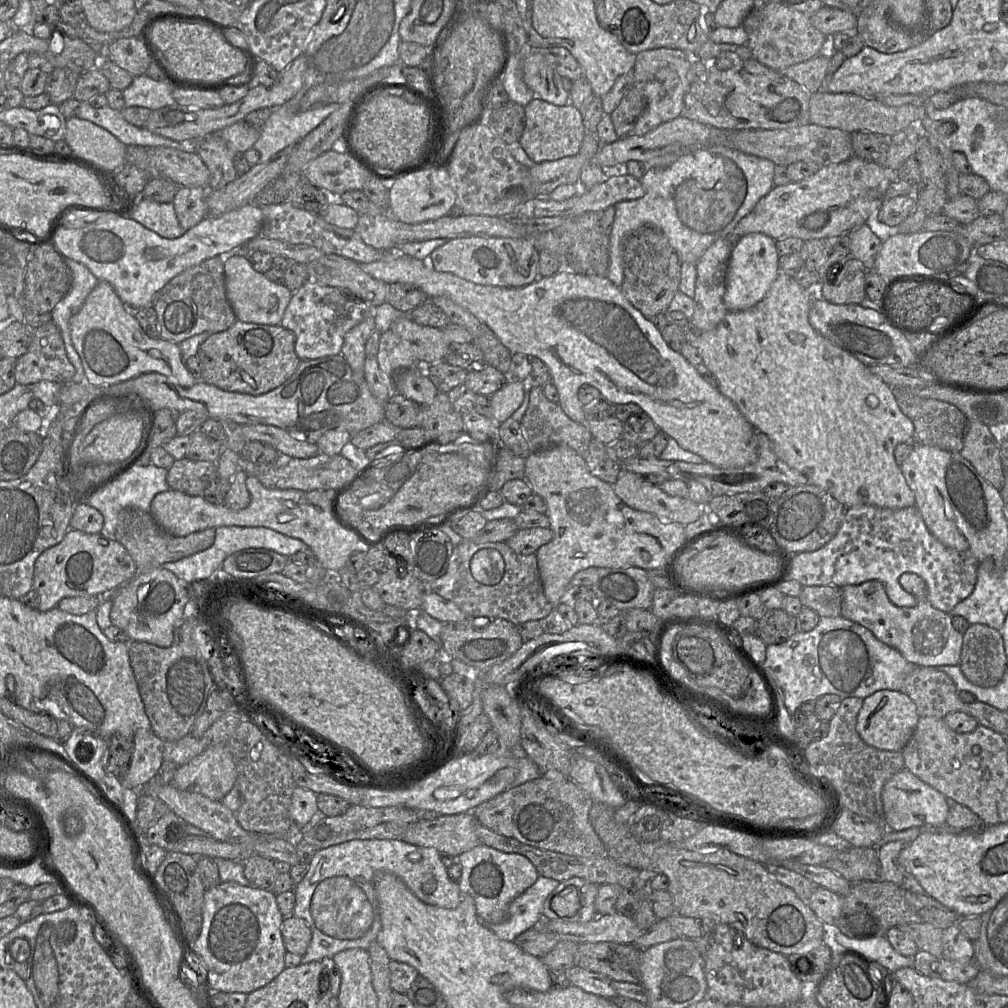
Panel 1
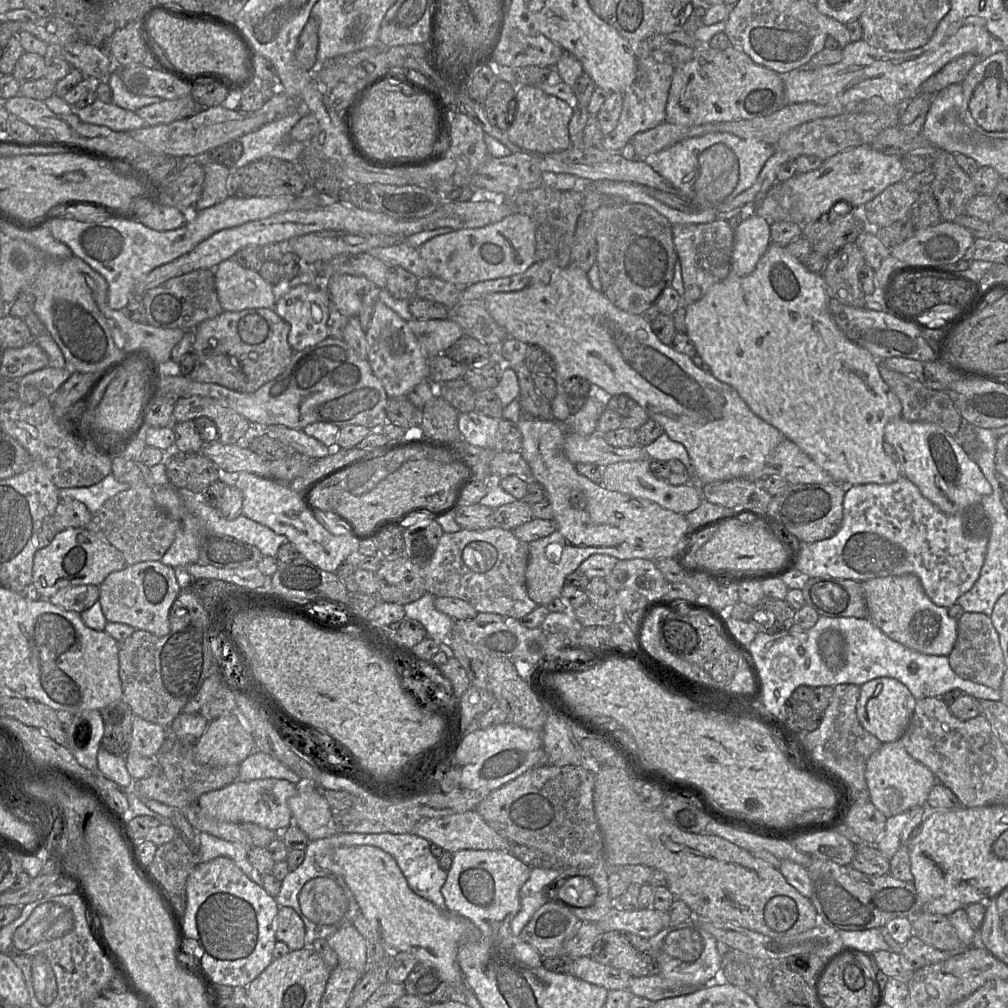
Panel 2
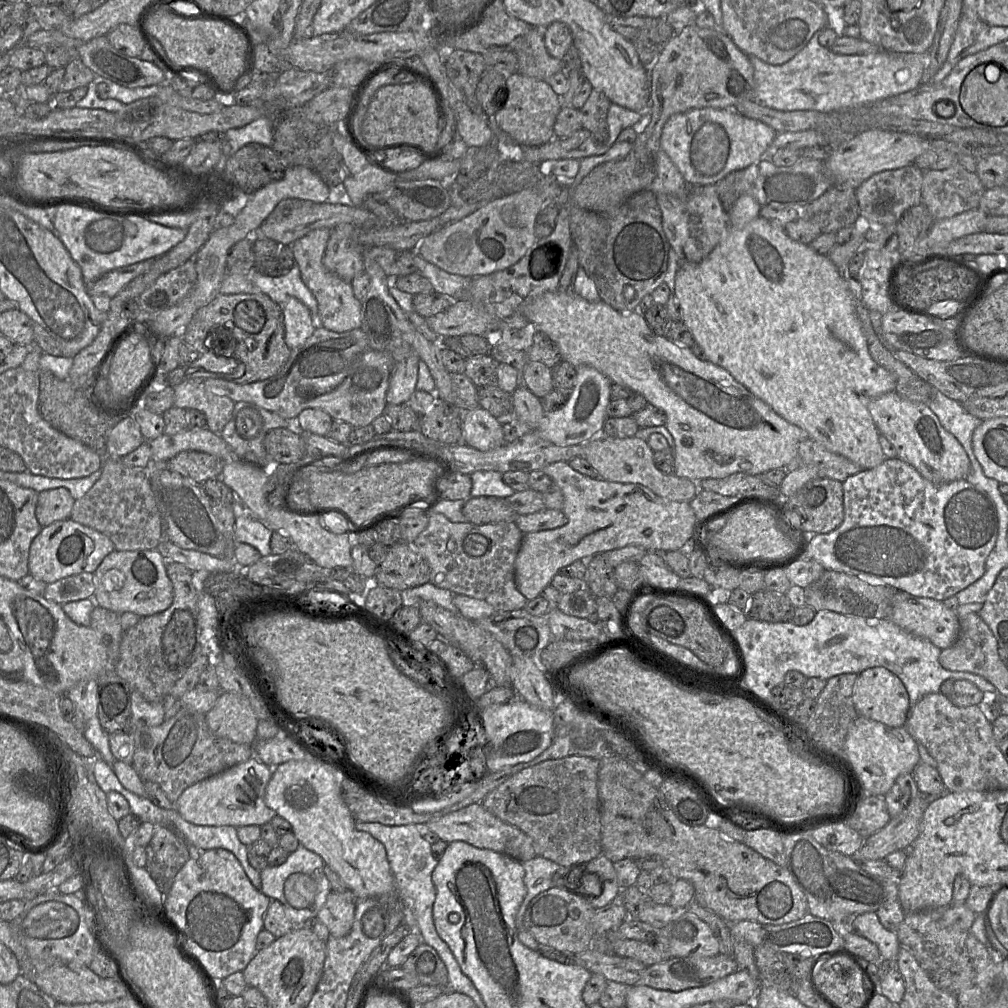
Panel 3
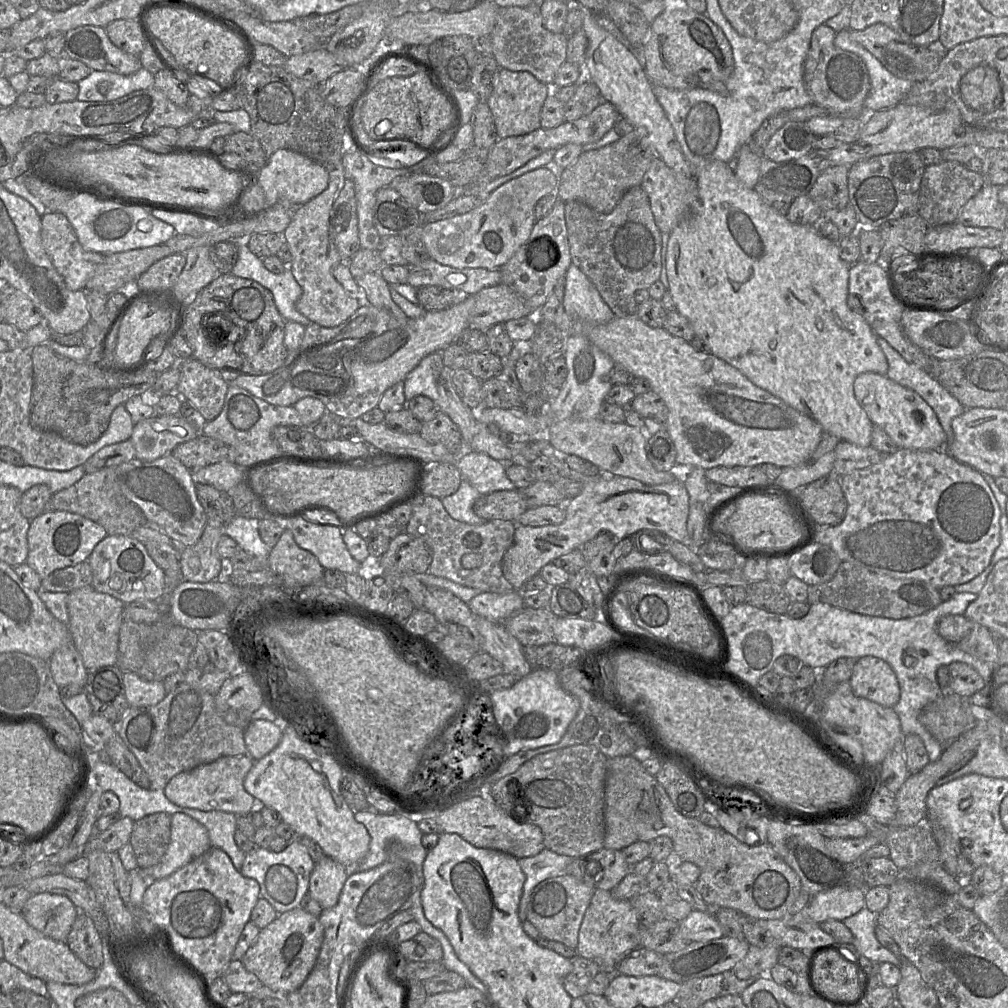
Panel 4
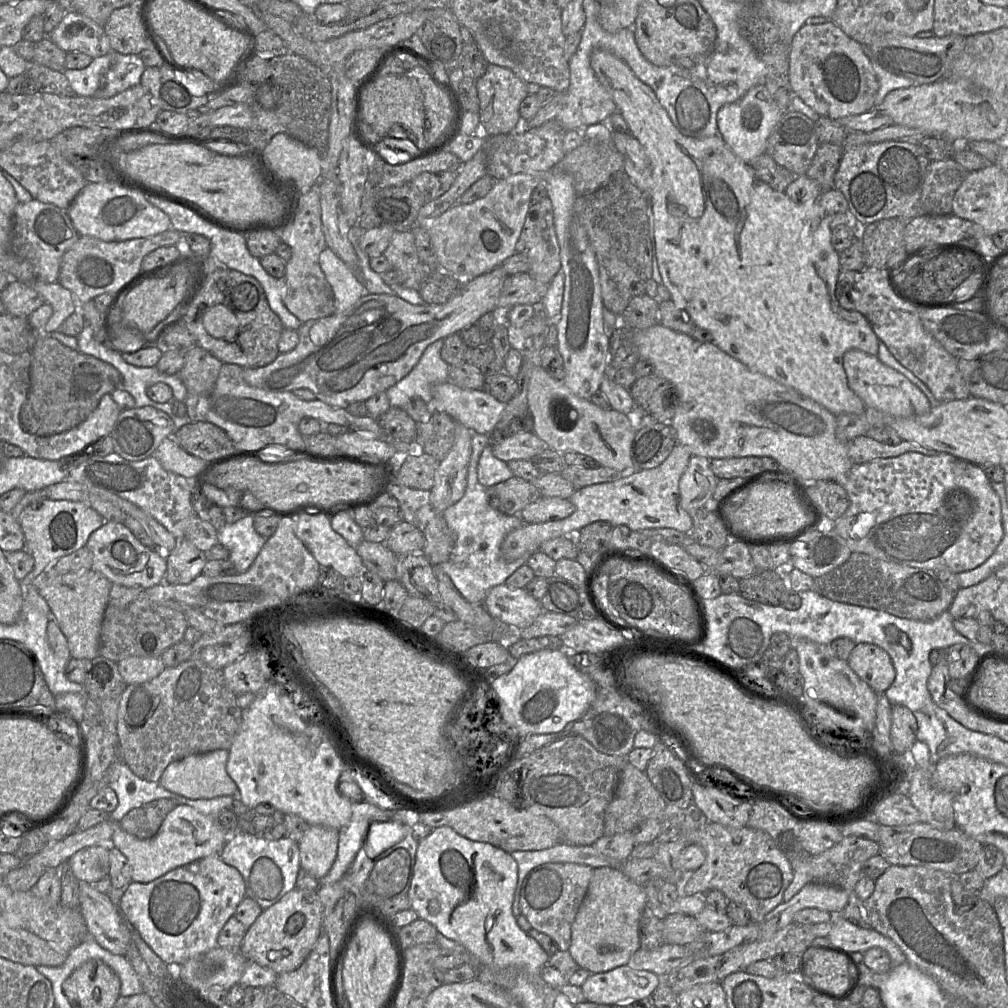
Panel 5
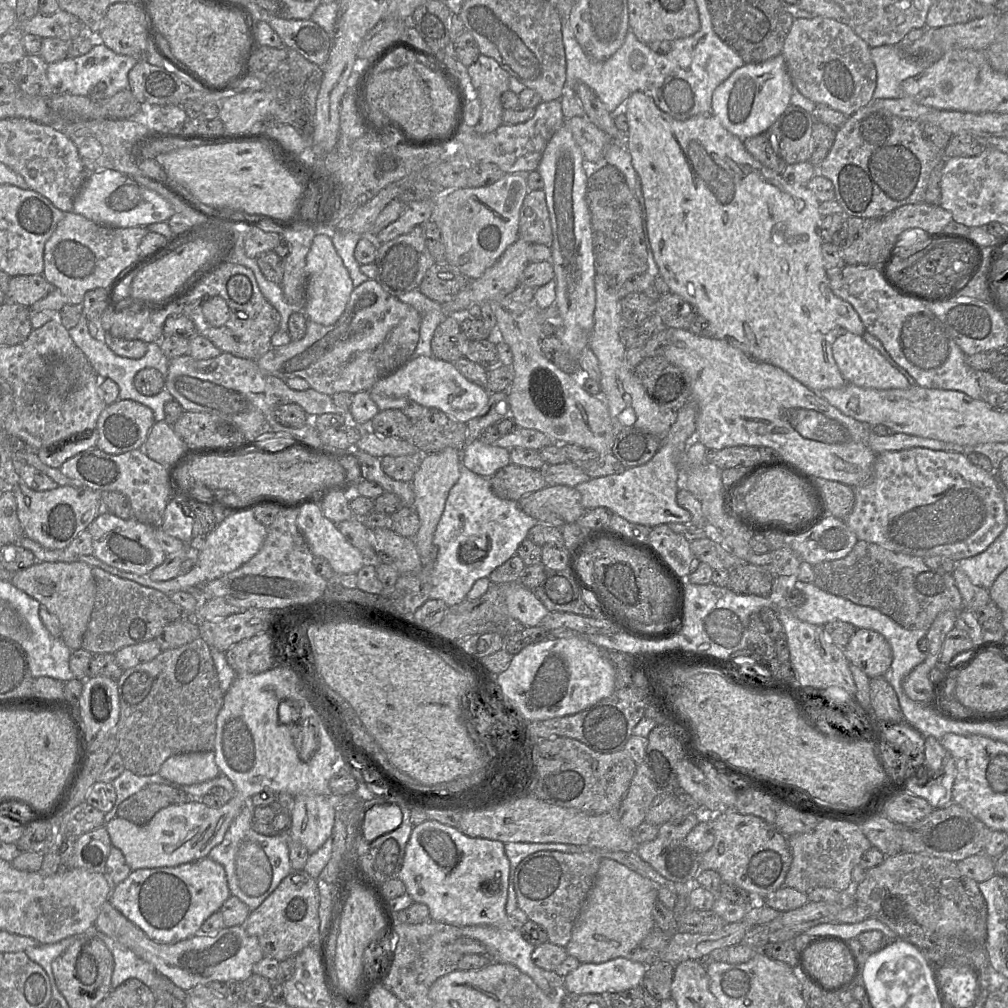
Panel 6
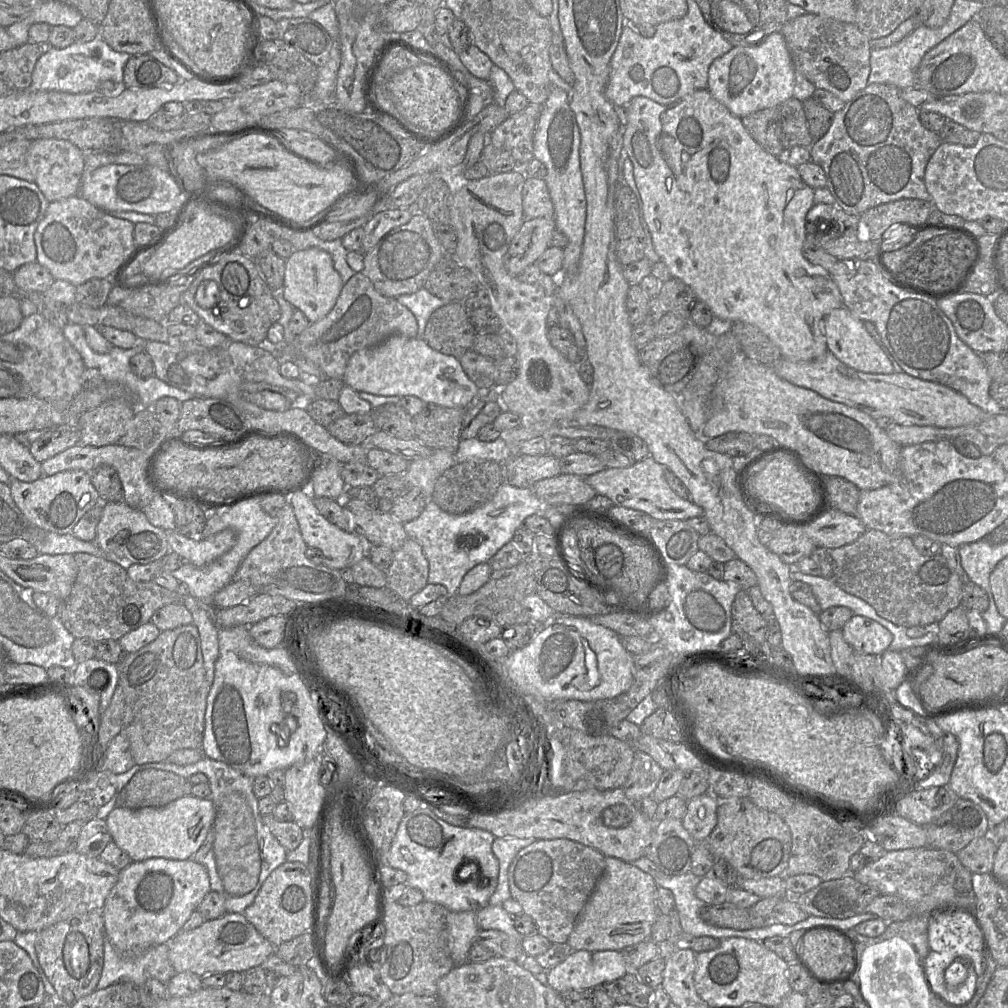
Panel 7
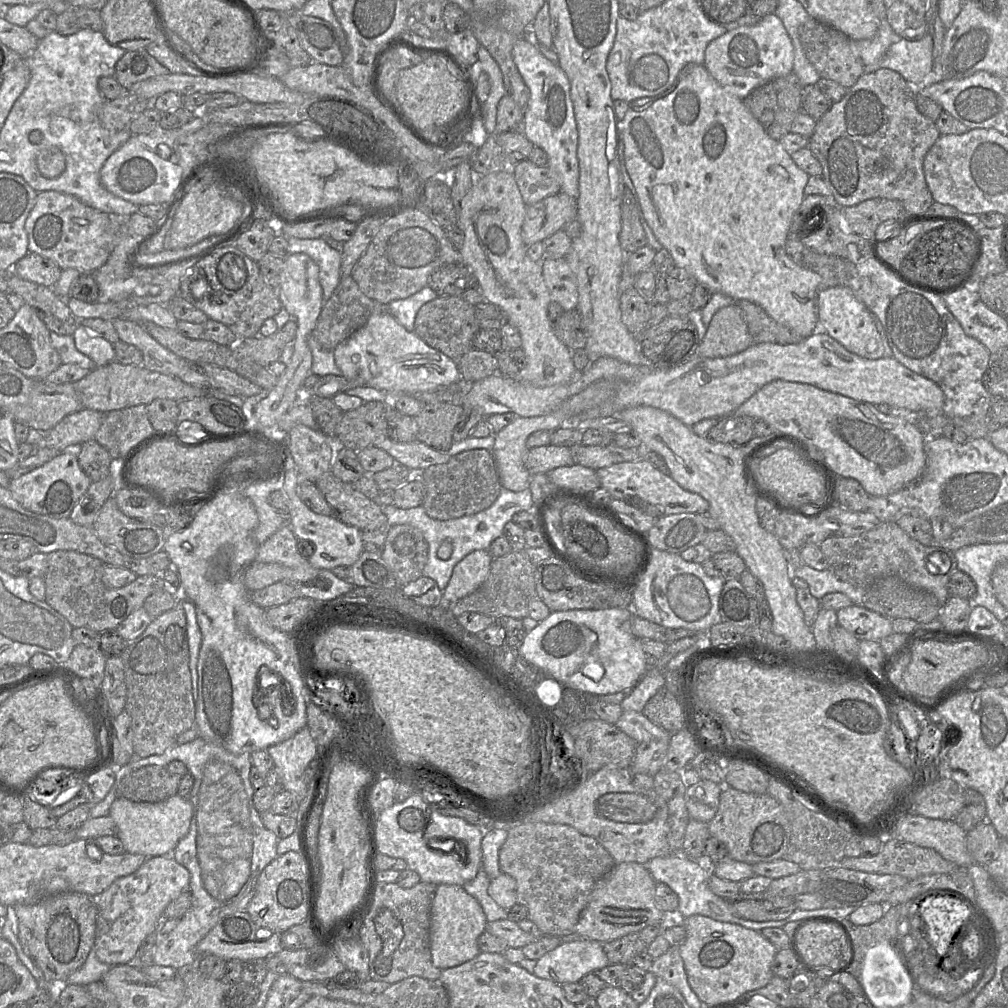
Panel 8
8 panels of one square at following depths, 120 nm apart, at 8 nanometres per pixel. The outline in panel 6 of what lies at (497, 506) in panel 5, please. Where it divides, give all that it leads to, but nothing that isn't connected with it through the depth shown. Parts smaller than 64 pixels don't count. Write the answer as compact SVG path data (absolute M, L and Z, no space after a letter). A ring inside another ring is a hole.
M510 463L491 478L493 493L501 499L519 501L525 495L543 489L547 484L540 470Z

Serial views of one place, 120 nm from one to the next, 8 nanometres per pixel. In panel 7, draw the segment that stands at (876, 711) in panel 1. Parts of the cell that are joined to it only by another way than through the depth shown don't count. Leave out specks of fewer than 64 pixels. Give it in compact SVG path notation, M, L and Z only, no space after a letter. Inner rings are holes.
M853 615L843 626L845 642L856 652L880 656L890 646L893 635L878 622Z

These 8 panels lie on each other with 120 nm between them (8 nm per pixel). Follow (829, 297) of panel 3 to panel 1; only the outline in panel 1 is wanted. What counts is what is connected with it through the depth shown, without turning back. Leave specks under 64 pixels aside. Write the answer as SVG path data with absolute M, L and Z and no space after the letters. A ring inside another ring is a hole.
M779 272L765 297L758 304L747 310L727 312L715 329L700 332L691 344L698 349L704 365L715 376L718 390L734 403L757 432L765 434L771 440L777 457L788 466L803 473L808 478L809 484L824 489L846 508L868 505L902 509L915 506L915 495L907 484L894 455L899 444L913 440L914 424L901 411L889 385L873 374L867 365L834 345L811 326L809 311L813 293L800 286L794 277Z

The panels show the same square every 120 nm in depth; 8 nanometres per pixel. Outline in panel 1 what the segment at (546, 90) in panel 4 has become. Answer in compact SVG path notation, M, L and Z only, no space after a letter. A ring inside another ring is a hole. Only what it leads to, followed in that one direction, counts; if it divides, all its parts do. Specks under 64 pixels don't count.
M534 97L524 106L525 127L519 144L536 163L559 160L579 153L586 134L583 117L572 104L558 106L539 97Z

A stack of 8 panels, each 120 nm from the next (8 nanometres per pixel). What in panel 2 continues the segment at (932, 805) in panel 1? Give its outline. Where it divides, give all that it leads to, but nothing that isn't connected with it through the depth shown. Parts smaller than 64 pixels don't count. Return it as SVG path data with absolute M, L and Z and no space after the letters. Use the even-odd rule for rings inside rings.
M900 739L883 743L870 756L866 763L865 779L870 801L886 818L915 806L926 805L929 792L939 782L930 769L907 753Z

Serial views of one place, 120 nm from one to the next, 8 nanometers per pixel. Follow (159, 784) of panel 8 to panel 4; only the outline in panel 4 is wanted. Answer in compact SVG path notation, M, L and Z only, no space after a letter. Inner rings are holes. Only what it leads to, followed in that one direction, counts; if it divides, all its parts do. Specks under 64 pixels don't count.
M158 812L134 821L129 844L137 858L139 868L159 863L170 841L171 815Z

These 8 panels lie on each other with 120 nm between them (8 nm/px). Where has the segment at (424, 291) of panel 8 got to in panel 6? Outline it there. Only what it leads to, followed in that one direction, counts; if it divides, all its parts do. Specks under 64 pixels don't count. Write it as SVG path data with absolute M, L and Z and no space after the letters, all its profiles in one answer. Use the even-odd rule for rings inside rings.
M419 288L402 293L397 298L415 308L421 316L419 340L413 356L433 356L431 351L433 333L448 315L443 305L426 297Z

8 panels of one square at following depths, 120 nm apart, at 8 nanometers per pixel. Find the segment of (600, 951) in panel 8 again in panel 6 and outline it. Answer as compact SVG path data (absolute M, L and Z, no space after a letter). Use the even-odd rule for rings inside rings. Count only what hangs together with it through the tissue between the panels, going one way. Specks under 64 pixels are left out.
M623 957L599 964L581 963L564 977L564 991L608 996L642 985L646 969L647 965Z

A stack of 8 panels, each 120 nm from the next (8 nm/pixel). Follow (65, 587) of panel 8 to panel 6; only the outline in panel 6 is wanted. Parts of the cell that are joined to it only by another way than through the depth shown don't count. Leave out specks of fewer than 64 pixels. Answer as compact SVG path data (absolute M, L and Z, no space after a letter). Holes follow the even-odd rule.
M92 567L95 602L83 636L82 648L91 654L116 653L119 649L155 640L163 628L185 616L181 608L161 591Z

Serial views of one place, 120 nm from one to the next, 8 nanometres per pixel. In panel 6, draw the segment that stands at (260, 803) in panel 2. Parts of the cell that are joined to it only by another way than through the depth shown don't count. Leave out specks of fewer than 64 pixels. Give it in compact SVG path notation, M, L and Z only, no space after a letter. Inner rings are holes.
M213 751L189 752L170 756L159 774L180 785L192 785L212 780L221 774Z

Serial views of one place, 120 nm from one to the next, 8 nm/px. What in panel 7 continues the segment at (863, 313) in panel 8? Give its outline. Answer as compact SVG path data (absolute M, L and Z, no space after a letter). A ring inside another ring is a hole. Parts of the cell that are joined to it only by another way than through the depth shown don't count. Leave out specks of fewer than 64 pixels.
M845 306L832 310L824 317L823 334L826 338L828 350L850 368L873 374L895 372L886 354L867 332L864 322L856 318Z

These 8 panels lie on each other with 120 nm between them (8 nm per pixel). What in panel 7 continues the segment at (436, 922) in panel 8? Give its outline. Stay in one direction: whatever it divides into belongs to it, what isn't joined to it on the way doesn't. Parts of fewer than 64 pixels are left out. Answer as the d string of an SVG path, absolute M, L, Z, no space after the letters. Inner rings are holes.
M476 911L448 912L448 947L455 966L468 962L469 952L480 930L476 915Z

